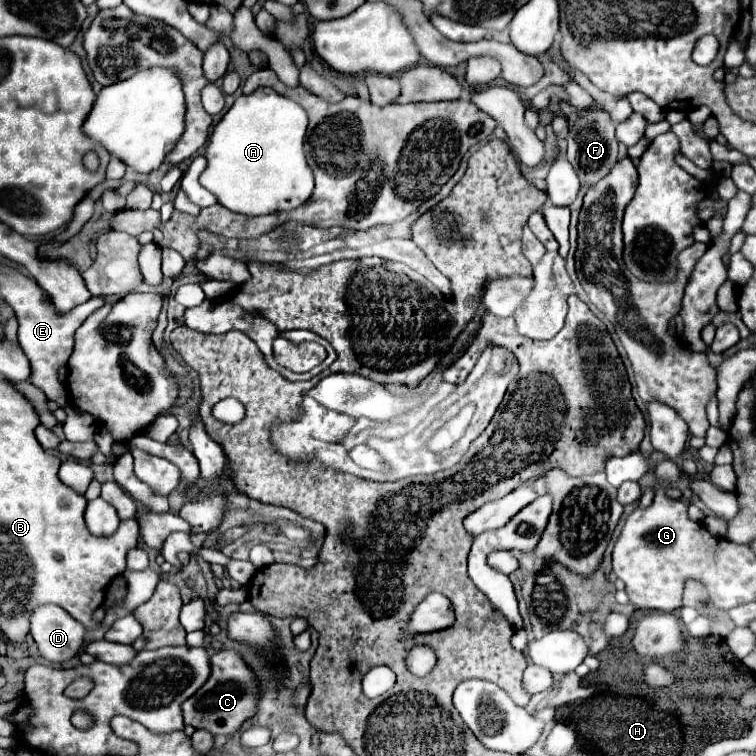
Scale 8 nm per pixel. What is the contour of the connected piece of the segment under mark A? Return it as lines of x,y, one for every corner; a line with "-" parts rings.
260,87
252,95
240,95
236,103
230,107
230,111
214,127
208,139
206,147
208,167
202,173
200,183
212,193
216,193
218,203
242,215
268,215
302,205
314,191
312,169
308,169
304,157
306,127
308,127
306,111
296,101
276,93
270,87

